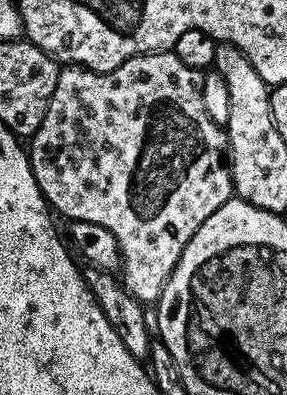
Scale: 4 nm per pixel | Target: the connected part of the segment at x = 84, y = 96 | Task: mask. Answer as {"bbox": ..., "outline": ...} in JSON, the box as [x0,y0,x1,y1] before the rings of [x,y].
{"bbox":[27,49,235,305],"outline":[[[169,49],[136,55],[123,61],[119,69],[110,71],[88,71],[86,67],[76,65],[62,66],[59,81],[55,85],[55,93],[51,93],[51,105],[47,109],[47,117],[43,117],[43,125],[39,125],[39,129],[31,136],[30,143],[33,144],[28,144],[27,147],[29,164],[35,173],[35,181],[43,193],[45,202],[58,216],[61,214],[65,221],[91,221],[94,225],[103,225],[103,229],[111,229],[111,233],[115,233],[115,241],[119,241],[121,250],[123,272],[125,271],[125,275],[123,274],[125,288],[142,305],[156,304],[163,285],[171,277],[187,241],[195,237],[199,225],[203,225],[203,221],[207,221],[207,217],[211,217],[215,209],[219,209],[235,195],[233,174],[229,171],[227,162],[229,137],[224,126],[211,121],[211,117],[207,117],[207,109],[203,109],[202,78],[202,72],[183,65],[183,61],[179,61],[179,57]]]}

